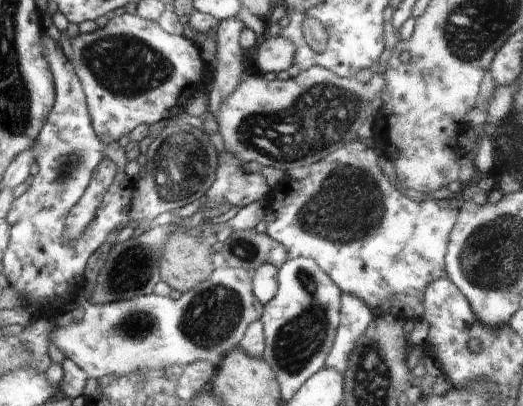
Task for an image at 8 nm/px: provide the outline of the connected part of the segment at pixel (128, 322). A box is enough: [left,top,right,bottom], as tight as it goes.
[49,266,263,379]

